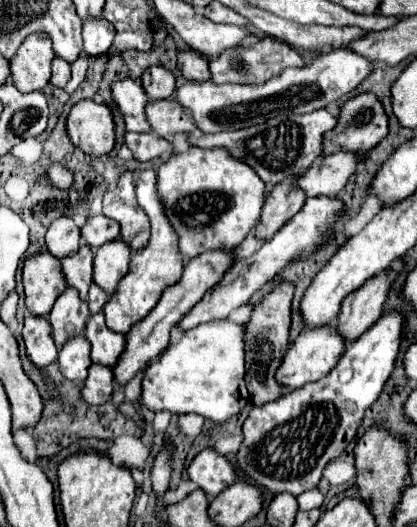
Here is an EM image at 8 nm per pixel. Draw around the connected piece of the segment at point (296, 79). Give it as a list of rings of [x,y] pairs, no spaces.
[[[332,50],[320,54],[310,64],[302,68],[288,68],[280,72],[280,76],[272,76],[264,84],[214,84],[214,82],[186,82],[176,90],[178,102],[192,110],[196,124],[202,132],[224,132],[224,130],[238,130],[250,128],[272,116],[294,112],[294,114],[308,114],[320,108],[326,108],[340,100],[344,94],[352,92],[368,74],[372,72],[372,64],[356,56],[354,52]]]

